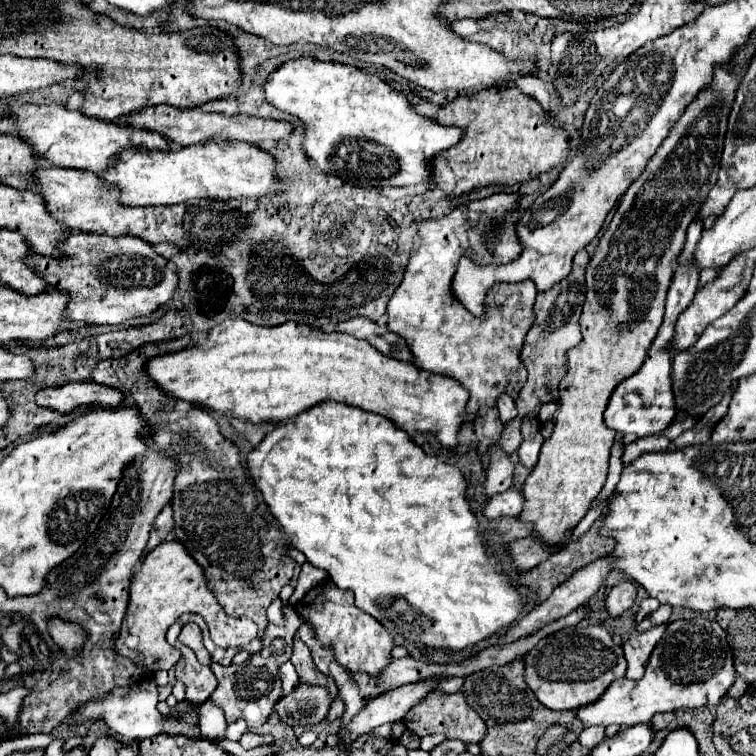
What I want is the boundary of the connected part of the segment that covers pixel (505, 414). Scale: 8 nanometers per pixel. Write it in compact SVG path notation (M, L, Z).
M501 394L499 400L497 400L497 408L499 408L499 420L501 424L509 424L511 418L517 416L517 408L515 408L515 402L507 396L507 394Z

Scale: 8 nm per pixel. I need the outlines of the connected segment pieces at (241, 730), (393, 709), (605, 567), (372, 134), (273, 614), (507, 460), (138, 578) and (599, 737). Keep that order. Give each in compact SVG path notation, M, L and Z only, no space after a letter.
M237 720L237 722L233 722L233 724L227 728L225 738L227 738L227 740L235 740L235 742L237 742L245 732L247 732L247 724L245 724L243 720Z
M425 680L419 684L405 684L393 690L387 690L385 694L367 700L363 710L353 718L349 726L349 736L355 740L357 736L371 732L373 728L385 724L385 722L397 722L407 716L407 712L423 700L431 690L435 690L437 680Z
M607 554L607 556L601 556L599 560L587 564L583 570L577 570L569 580L565 580L563 584L559 584L559 588L555 588L555 592L553 592L543 604L539 604L535 610L531 610L529 614L525 614L513 628L509 628L509 632L507 632L505 636L501 636L501 640L499 640L497 644L505 644L505 642L513 642L513 640L517 640L517 638L521 638L521 636L529 636L529 634L537 632L539 628L543 628L545 624L549 624L549 622L553 622L553 620L557 620L557 618L563 618L563 616L567 616L569 612L573 612L575 608L587 604L587 602L599 592L599 588L603 586L607 574L613 572L613 568L615 568L615 566L613 566L613 558Z
M297 58L281 64L265 84L265 98L275 108L289 112L305 122L307 138L303 142L305 154L327 174L335 174L351 184L371 188L371 186L415 186L431 184L431 160L439 152L453 148L461 138L463 130L455 126L439 126L433 118L419 114L413 102L395 90L389 82L375 74L367 74L361 68L323 62L317 58Z
M273 600L269 610L267 610L267 620L271 624L283 624L283 612L281 612L281 600Z
M497 444L489 446L491 452L491 464L487 468L487 480L485 480L485 496L493 496L499 492L505 492L507 488L513 486L513 470L515 470L515 462L513 462L513 454L511 456L503 456L503 452L499 452Z
M175 538L161 542L155 550L145 556L141 570L135 574L131 588L129 588L129 608L123 618L121 634L115 640L115 650L121 656L127 656L149 668L149 670L169 670L181 658L181 652L167 642L167 628L183 614L183 612L197 612L203 614L211 640L221 648L241 648L257 638L257 624L249 618L233 618L219 608L215 596L211 596L207 578L199 568L197 560L179 544Z
M591 726L591 728L585 728L581 734L579 734L579 744L593 750L595 746L599 746L603 742L603 726Z

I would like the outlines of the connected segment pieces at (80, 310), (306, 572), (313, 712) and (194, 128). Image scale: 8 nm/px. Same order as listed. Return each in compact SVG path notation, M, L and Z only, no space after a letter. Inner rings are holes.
M73 232L61 248L67 252L67 258L31 256L27 264L45 278L49 288L71 294L65 314L71 322L121 324L131 318L147 318L175 294L175 264L163 258L153 244L139 240L139 236L91 236L89 232Z
M305 562L303 568L301 568L301 574L299 574L299 578L297 578L295 592L293 592L293 596L291 596L291 604L297 604L297 602L305 596L305 592L307 592L309 588L313 588L313 586L319 584L319 582L323 582L325 578L327 578L327 570L315 568L313 564Z
M299 684L289 696L275 704L275 712L279 714L281 722L289 726L319 724L329 712L329 702L331 698L325 686Z
M151 106L147 110L141 110L133 116L129 116L127 124L159 132L169 142L173 142L177 146L191 146L191 144L199 144L199 142L207 142L207 140L215 140L215 138L241 140L241 142L251 142L251 144L257 144L259 140L261 142L267 142L267 140L277 142L277 140L291 136L291 132L293 132L293 124L289 124L285 120L257 118L257 116L247 116L247 114L225 116L225 114L217 114L217 112L203 112L199 108L179 110L179 108L173 108L173 106Z

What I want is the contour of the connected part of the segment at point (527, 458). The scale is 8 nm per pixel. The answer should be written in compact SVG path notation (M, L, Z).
M521 420L521 434L523 442L519 446L519 460L525 468L533 468L539 458L539 450L543 446L543 436L539 432L539 420Z

